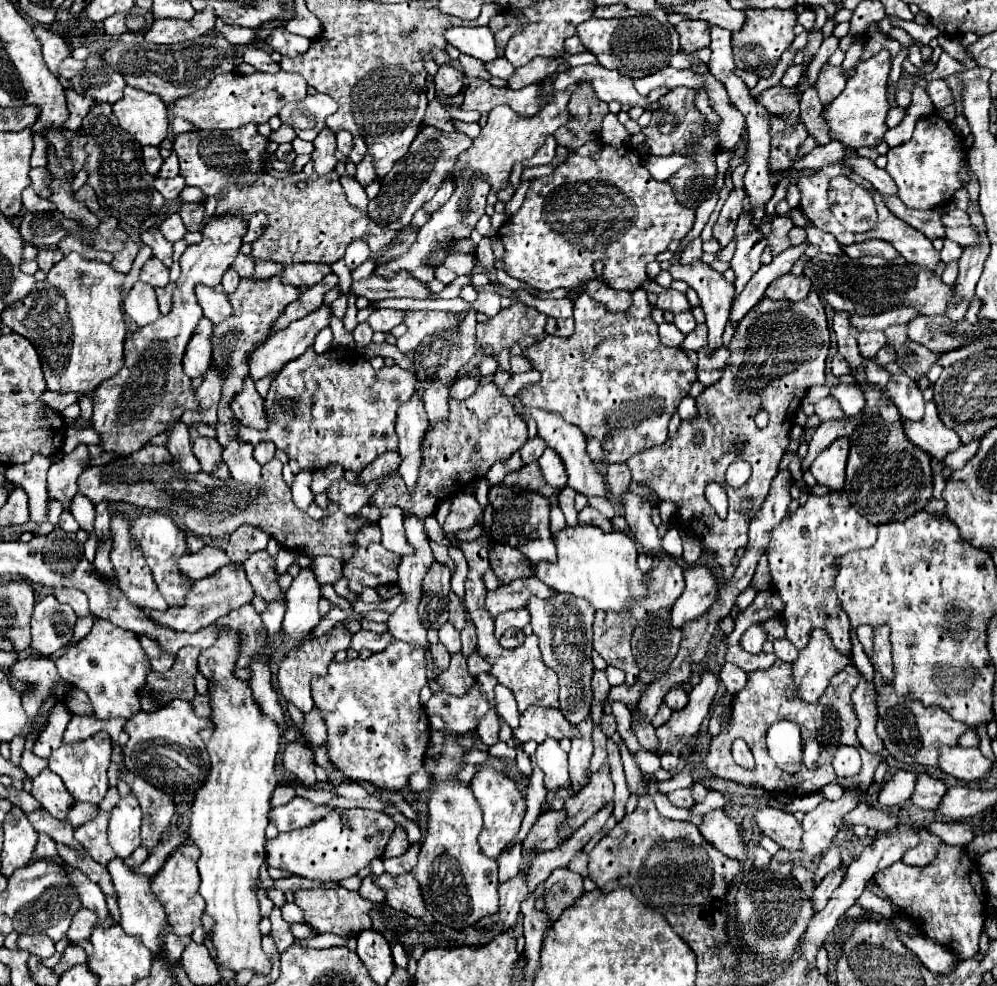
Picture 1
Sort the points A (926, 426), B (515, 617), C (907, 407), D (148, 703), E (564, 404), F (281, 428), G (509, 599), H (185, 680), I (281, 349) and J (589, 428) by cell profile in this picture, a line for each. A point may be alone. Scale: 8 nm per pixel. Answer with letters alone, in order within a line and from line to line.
A
B
C
D H
E J
F
G
I

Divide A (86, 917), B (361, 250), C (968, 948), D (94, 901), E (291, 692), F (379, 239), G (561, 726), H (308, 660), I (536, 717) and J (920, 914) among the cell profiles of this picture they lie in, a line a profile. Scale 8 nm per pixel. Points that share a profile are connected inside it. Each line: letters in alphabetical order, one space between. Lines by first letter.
A
B
C J
D
E H
F
G I

